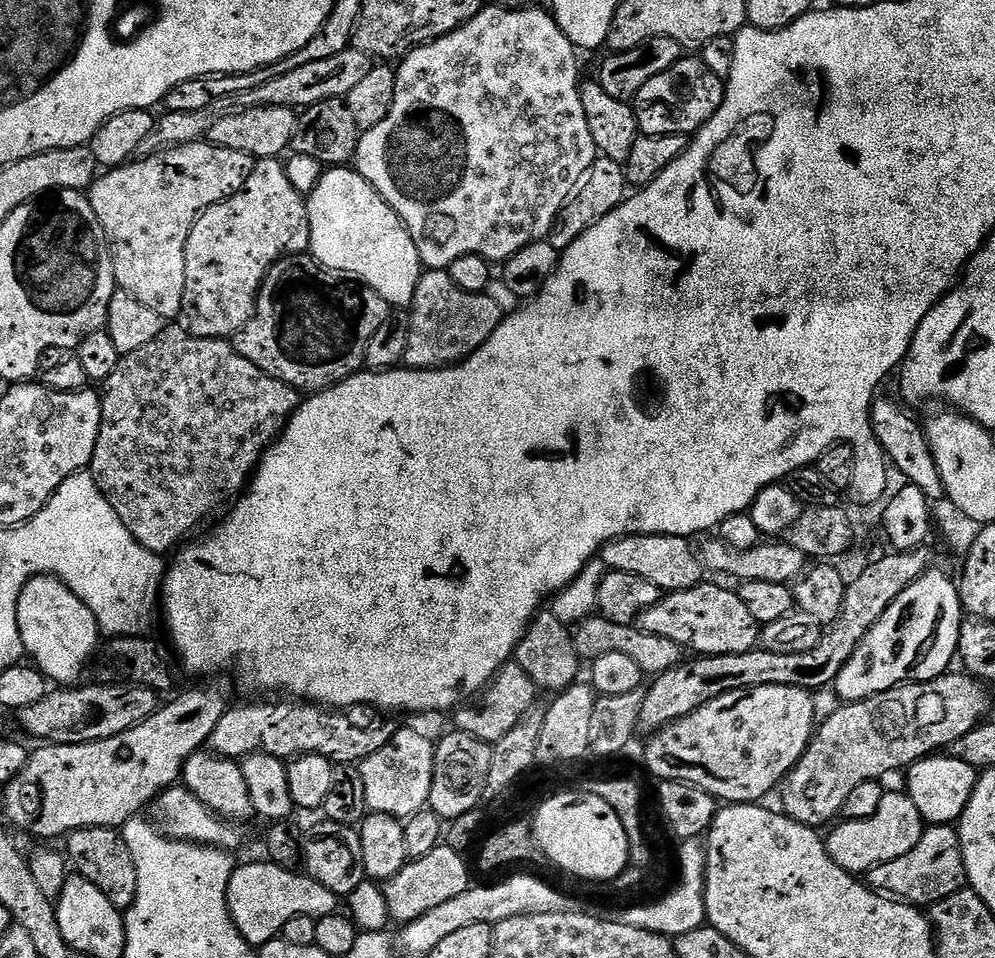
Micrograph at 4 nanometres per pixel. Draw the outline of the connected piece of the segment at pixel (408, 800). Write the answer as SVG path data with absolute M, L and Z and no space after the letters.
M397 727L396 733L390 742L386 742L386 746L382 746L382 750L374 750L374 754L359 761L367 811L406 818L428 807L435 753L433 737L423 736L416 728Z

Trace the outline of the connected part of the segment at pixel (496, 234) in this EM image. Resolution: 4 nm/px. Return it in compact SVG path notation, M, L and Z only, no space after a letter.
M485 6L458 30L431 40L429 44L413 48L399 61L396 68L394 106L390 106L390 114L386 114L386 118L382 118L378 126L367 129L359 137L354 168L362 178L366 178L370 186L374 186L376 193L391 206L394 214L398 214L410 238L414 238L414 246L425 269L447 270L457 258L462 258L462 254L478 254L489 262L503 262L528 244L545 239L551 232L566 198L570 198L570 190L574 190L578 183L579 176L585 170L590 170L592 163L598 159L590 125L582 110L582 75L580 76L580 60L576 56L579 56L577 48L570 42L570 38L566 38L566 34L562 34L551 11L544 9L543 12L540 6L520 9Z

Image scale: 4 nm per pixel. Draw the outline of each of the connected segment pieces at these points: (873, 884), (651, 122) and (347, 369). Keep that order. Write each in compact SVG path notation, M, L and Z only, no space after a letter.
M951 824L925 827L914 850L902 854L902 858L894 858L894 862L871 868L866 873L866 883L869 888L875 888L881 894L917 906L931 906L942 898L950 898L950 894L965 891L968 875L962 862L959 831Z
M681 58L668 70L663 70L656 77L650 78L638 90L634 107L641 133L646 136L658 134L688 136L699 132L700 127L722 106L724 86L725 81L710 71L710 66L706 66L703 59Z
M308 254L283 256L268 271L264 281L260 283L260 292L256 296L255 311L252 313L250 320L246 322L244 329L236 333L234 343L238 354L242 354L242 358L250 358L250 362L254 362L254 366L258 366L258 370L270 374L270 378L278 378L278 382L288 384L301 393L311 394L313 392L321 392L323 388L329 388L335 384L345 383L345 381L355 377L365 367L366 346L370 346L370 338L374 338L378 326L382 326L382 322L386 322L389 314L390 305L369 284L364 284L361 280L349 276L347 272L333 272L332 269L324 267L324 265L318 263L315 258Z

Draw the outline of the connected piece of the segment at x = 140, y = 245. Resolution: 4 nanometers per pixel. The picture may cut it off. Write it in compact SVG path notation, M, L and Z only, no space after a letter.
M204 140L192 144L177 144L156 150L145 160L133 159L119 168L109 168L97 175L86 195L98 222L108 239L108 249L112 252L112 265L116 287L121 292L138 298L154 314L163 316L165 321L181 315L184 310L186 290L186 242L196 219L210 206L238 194L246 186L246 178L252 173L253 157L242 150L230 150Z

